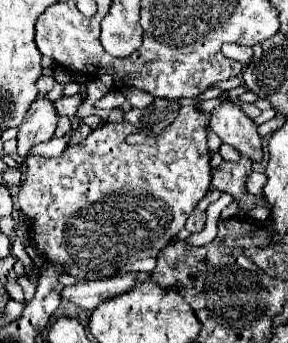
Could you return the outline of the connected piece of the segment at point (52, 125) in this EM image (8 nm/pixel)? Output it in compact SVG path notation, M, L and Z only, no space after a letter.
M39 94L37 100L31 104L23 124L19 126L17 154L25 158L33 144L53 138L57 122L59 122L59 114L55 110L53 100L49 100L45 94Z

